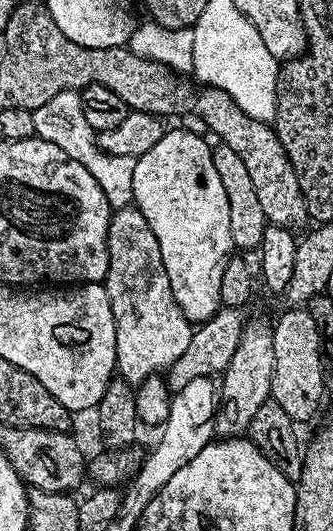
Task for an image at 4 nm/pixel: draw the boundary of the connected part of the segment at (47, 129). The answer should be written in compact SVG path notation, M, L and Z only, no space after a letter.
M77 90L58 91L54 99L42 103L42 107L32 110L32 114L36 136L62 147L62 151L66 151L70 159L82 163L82 167L86 167L86 171L90 171L90 175L98 179L98 187L102 187L102 195L106 195L108 204L113 210L126 209L133 204L136 158L110 155L100 148L97 144L97 134L90 127L90 123L86 123L86 115L82 115L82 99Z

